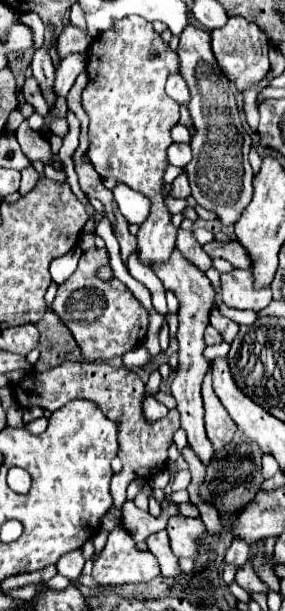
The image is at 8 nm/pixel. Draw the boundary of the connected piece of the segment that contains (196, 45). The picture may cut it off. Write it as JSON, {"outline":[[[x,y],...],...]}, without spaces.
{"outline":[[[187,26],[181,34],[177,54],[179,54],[179,72],[187,82],[191,94],[187,108],[193,118],[195,130],[191,138],[193,158],[185,166],[191,196],[199,206],[215,212],[221,226],[233,226],[241,218],[243,210],[249,206],[253,196],[251,186],[253,170],[249,164],[251,136],[245,132],[241,124],[235,96],[231,92],[231,82],[225,78],[211,52],[209,32],[199,30],[195,26]]]}

